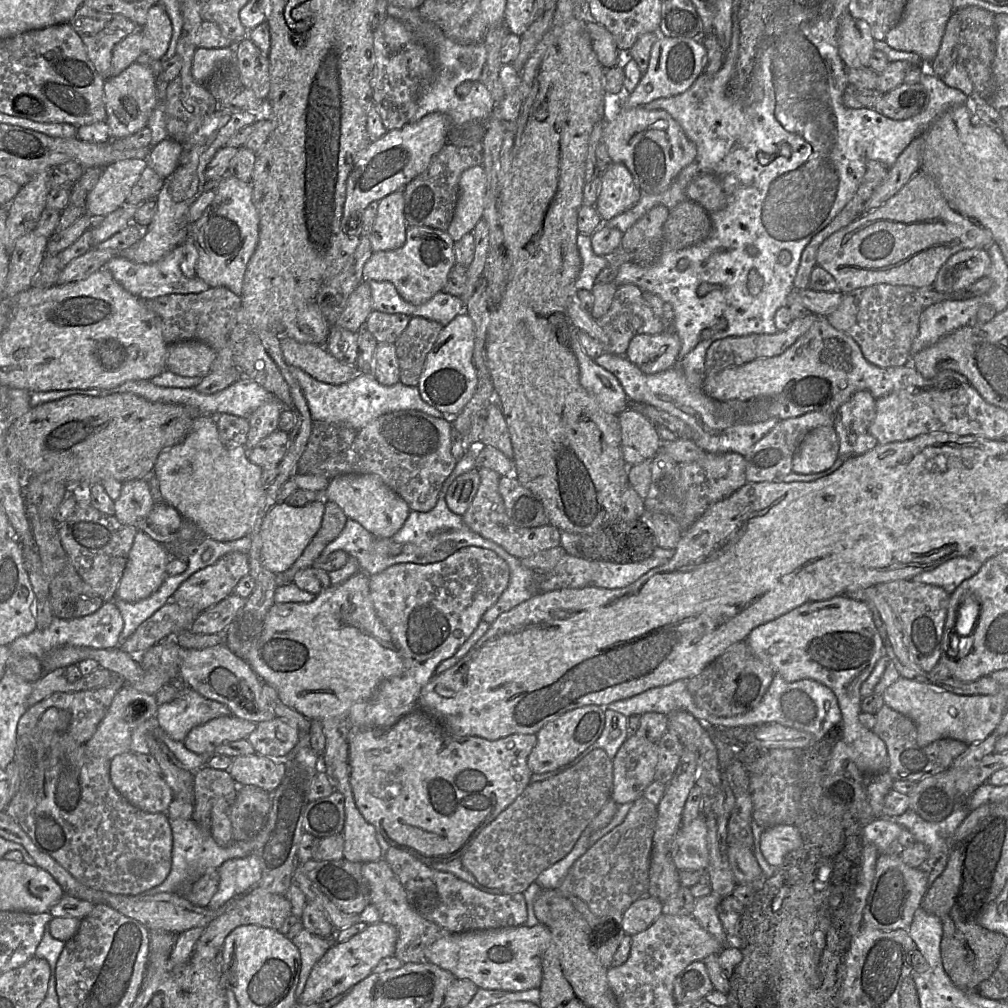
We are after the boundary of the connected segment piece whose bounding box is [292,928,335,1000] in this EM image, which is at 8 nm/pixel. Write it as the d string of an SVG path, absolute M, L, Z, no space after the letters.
M303 928L293 939L293 944L298 948L301 958L301 968L296 998L302 994L309 974L316 962L335 944L335 933L333 937L323 938L310 933Z

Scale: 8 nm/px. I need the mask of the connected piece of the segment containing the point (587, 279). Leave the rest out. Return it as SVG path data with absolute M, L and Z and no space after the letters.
M578 233L577 247L582 260L582 267L574 284L576 290L591 291L598 274L608 265L606 257L594 253L591 243L591 236Z

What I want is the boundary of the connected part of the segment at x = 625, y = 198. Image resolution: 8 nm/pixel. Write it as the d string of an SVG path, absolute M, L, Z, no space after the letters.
M612 162L602 172L601 188L594 207L604 223L631 209L641 194L628 168L622 163Z

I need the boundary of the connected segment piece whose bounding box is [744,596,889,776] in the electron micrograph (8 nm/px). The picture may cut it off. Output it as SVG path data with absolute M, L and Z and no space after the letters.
M847 596L806 603L789 613L754 628L745 643L752 654L786 682L813 680L828 687L836 696L842 715L843 740L851 749L851 759L865 775L888 770L885 743L860 722L861 685L884 655L883 643L872 612L863 603Z

